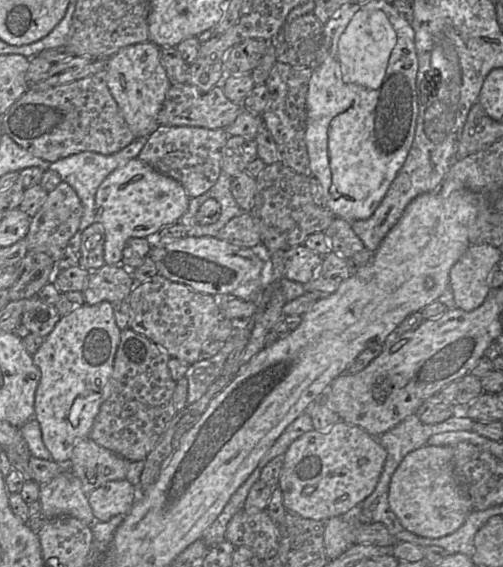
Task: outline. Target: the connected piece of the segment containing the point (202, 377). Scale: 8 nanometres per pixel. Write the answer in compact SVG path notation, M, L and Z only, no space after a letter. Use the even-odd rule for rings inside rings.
M234 328L231 337L225 342L221 350L213 357L199 360L189 366L185 377L188 380L187 405L198 401L213 382L222 375L224 364L229 354L239 345L239 339L250 338L248 329Z

